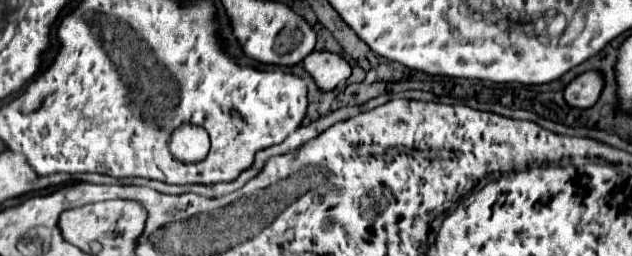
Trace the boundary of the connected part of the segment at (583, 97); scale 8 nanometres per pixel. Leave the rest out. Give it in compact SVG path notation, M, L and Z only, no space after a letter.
M587 71L579 77L575 77L567 87L565 87L565 101L569 107L575 109L589 109L597 103L599 93L603 89L603 79L597 71Z

